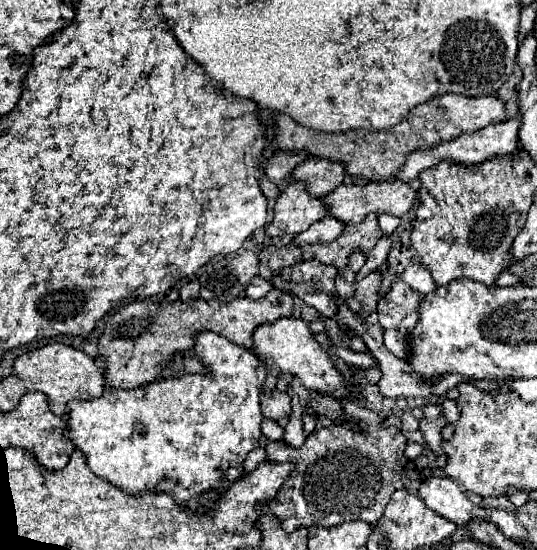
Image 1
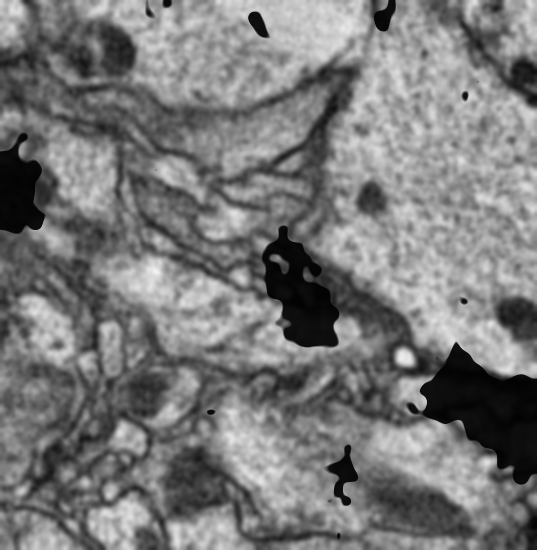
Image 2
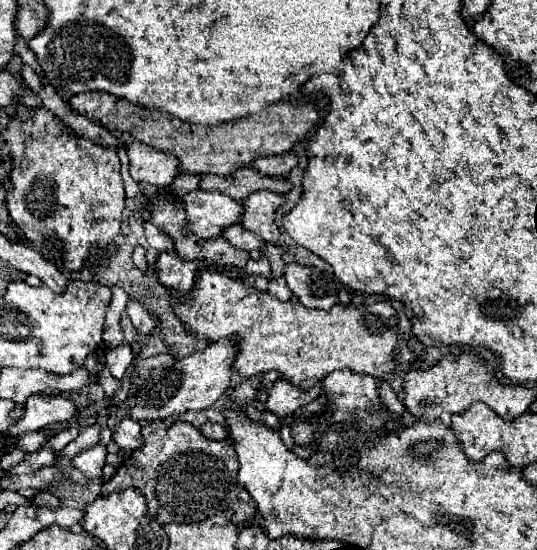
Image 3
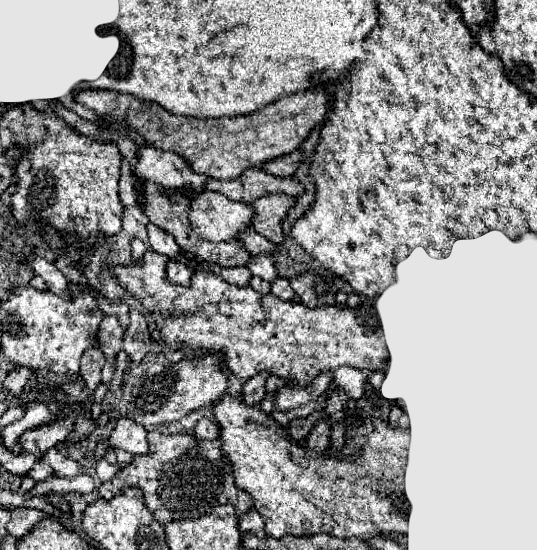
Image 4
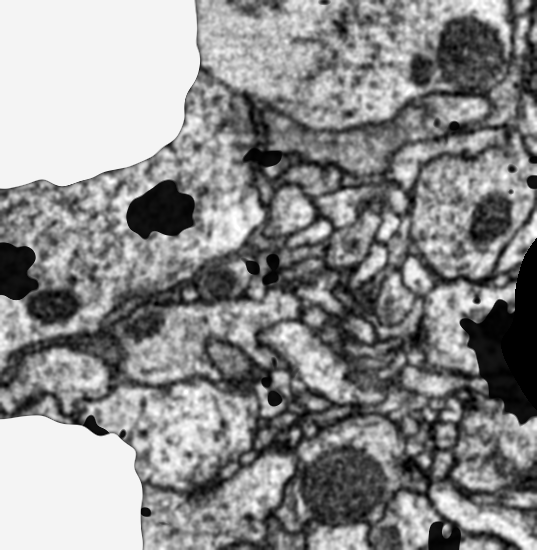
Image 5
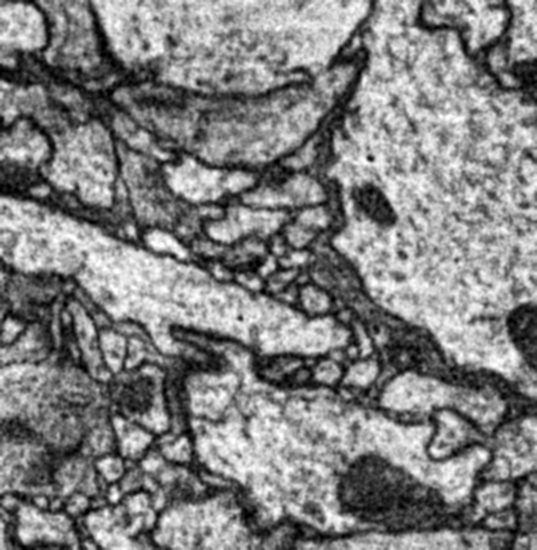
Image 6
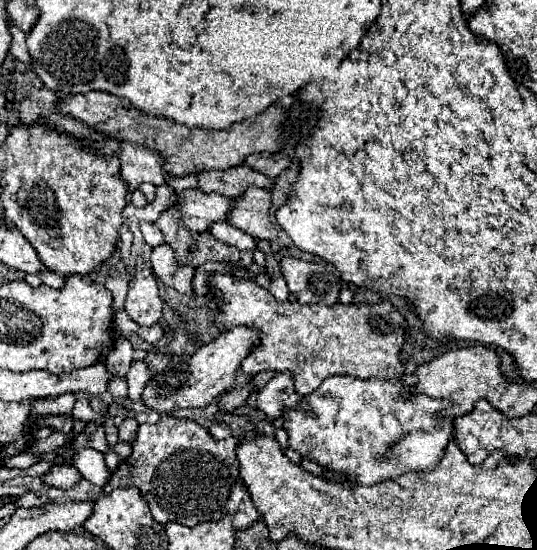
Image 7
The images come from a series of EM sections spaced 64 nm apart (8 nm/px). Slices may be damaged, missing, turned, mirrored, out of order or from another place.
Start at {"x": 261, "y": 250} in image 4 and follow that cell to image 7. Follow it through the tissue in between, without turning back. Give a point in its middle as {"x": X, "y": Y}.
{"x": 228, "y": 234}

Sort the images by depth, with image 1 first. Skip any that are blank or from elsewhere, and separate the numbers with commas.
1, 5, 7, 3, 4, 2, 6

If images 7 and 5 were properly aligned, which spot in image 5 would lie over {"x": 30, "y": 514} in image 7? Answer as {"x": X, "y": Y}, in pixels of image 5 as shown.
{"x": 506, "y": 514}

